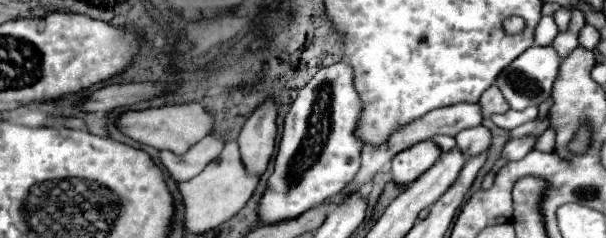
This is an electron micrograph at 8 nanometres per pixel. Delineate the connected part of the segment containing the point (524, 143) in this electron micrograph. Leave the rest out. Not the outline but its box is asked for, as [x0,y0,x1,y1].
[501,138,537,162]

